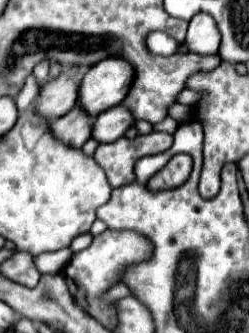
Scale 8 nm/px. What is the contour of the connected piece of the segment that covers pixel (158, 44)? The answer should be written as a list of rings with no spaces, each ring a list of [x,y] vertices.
[[[159,30],[151,32],[147,36],[146,44],[147,50],[151,54],[159,54],[159,56],[171,56],[179,48],[179,42],[175,38],[171,38],[169,34],[159,32]]]

